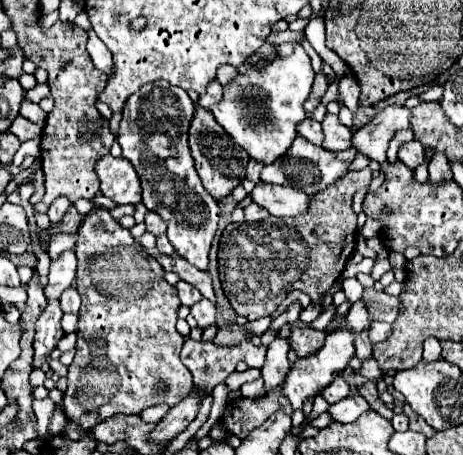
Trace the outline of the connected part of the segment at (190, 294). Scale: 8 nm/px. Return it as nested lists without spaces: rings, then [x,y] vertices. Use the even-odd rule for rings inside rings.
[[[178,281],[176,283],[176,291],[178,291],[180,303],[186,305],[186,307],[192,307],[196,301],[202,299],[202,293],[196,287],[192,287],[190,283],[186,283],[186,281]]]

